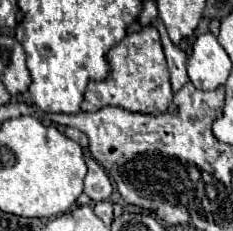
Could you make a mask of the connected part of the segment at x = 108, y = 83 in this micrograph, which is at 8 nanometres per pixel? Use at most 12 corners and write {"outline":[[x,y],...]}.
{"outline":[[153,25],[109,51],[109,77],[83,111],[107,105],[159,115],[173,99]]}

